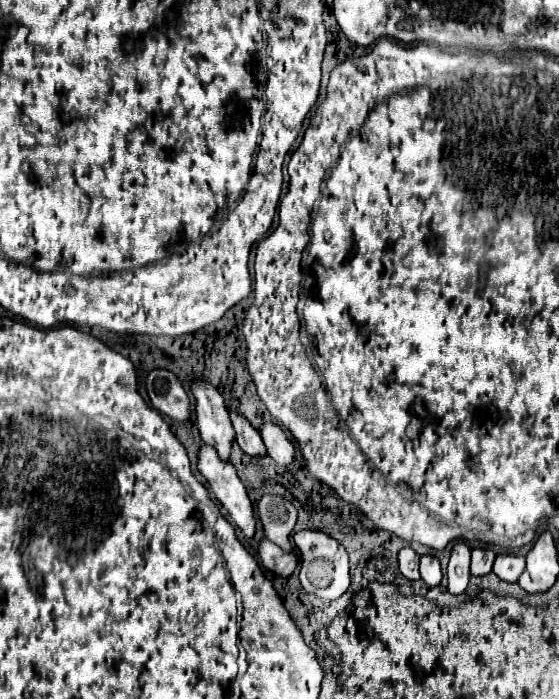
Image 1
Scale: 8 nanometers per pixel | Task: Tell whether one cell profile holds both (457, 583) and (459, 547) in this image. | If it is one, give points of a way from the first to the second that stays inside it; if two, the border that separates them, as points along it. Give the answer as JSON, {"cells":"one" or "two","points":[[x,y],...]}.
{"cells":"one","points":[[463,579]]}

